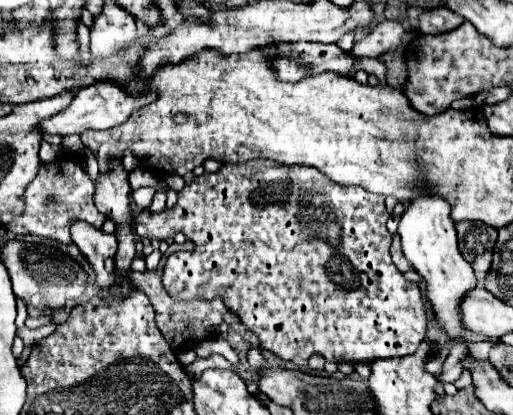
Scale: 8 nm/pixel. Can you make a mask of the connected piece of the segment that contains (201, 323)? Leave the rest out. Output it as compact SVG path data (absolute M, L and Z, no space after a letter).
M187 240L183 244L172 243L167 251L162 255L157 270L145 270L145 272L129 272L127 278L121 282L121 288L129 290L129 288L137 288L141 292L147 294L147 298L151 300L151 306L157 312L157 328L161 330L161 334L165 336L165 340L171 344L171 350L181 350L181 348L193 348L209 338L215 336L215 328L223 322L223 316L227 312L227 306L223 304L221 298L215 298L213 302L203 302L203 300L189 300L189 302L179 302L173 300L169 294L165 294L164 287L161 282L161 276L165 262L169 255L178 251L192 251L194 244Z

